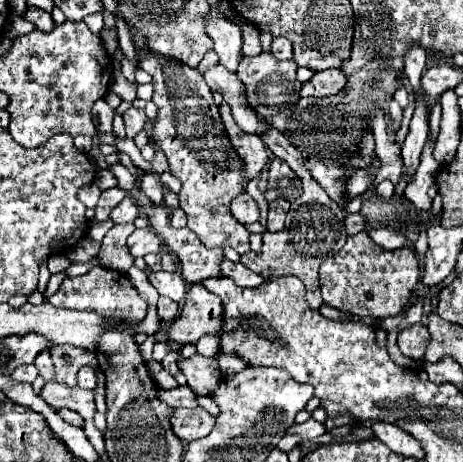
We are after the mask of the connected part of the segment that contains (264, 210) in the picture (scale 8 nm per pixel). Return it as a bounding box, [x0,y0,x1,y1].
[246,173,268,228]

